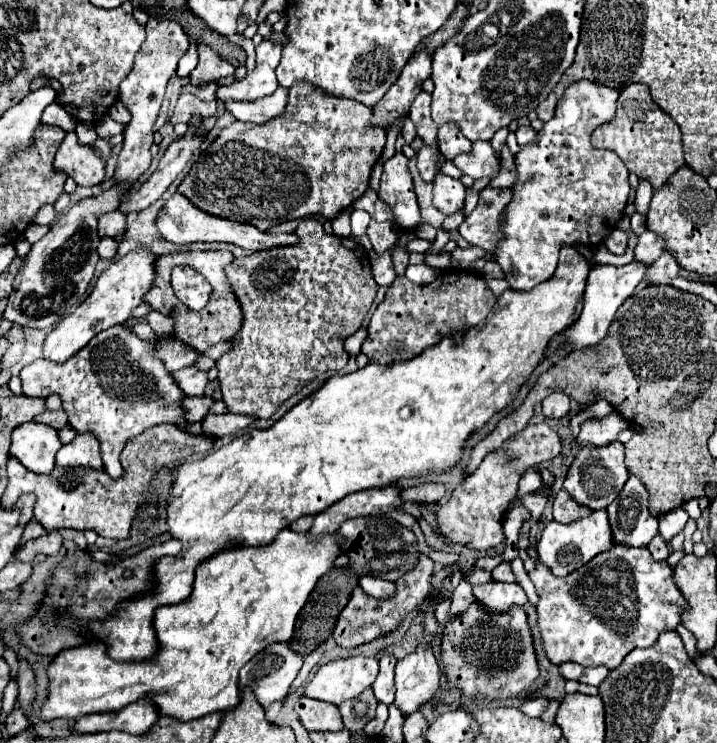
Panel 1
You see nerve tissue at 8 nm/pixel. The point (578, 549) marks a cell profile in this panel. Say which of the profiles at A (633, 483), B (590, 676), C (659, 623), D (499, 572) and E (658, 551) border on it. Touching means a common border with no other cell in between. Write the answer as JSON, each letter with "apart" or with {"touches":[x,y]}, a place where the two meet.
{"A":{"touches":[610,526]},"B":"apart","C":{"touches":[574,569]},"D":"apart","E":"apart"}

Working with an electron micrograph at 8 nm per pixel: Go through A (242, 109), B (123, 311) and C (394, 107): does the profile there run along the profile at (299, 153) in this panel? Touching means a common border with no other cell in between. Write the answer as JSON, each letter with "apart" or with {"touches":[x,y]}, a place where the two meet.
{"A":{"touches":[273,118]},"B":"apart","C":{"touches":[376,124]}}

